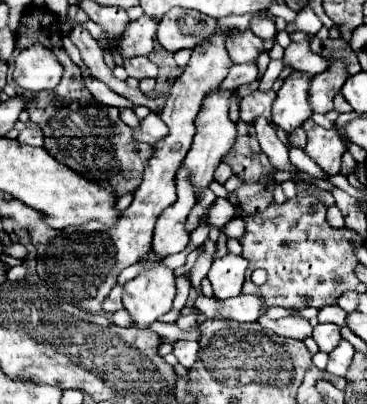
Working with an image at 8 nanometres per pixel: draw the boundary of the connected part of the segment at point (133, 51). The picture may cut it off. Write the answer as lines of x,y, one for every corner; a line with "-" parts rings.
141,16
139,20
129,22
125,32
115,40
107,40
107,32
91,20
81,25
91,32
91,36
99,42
101,48
117,50
123,58
147,56
153,50
153,40
157,32
157,22
151,16

